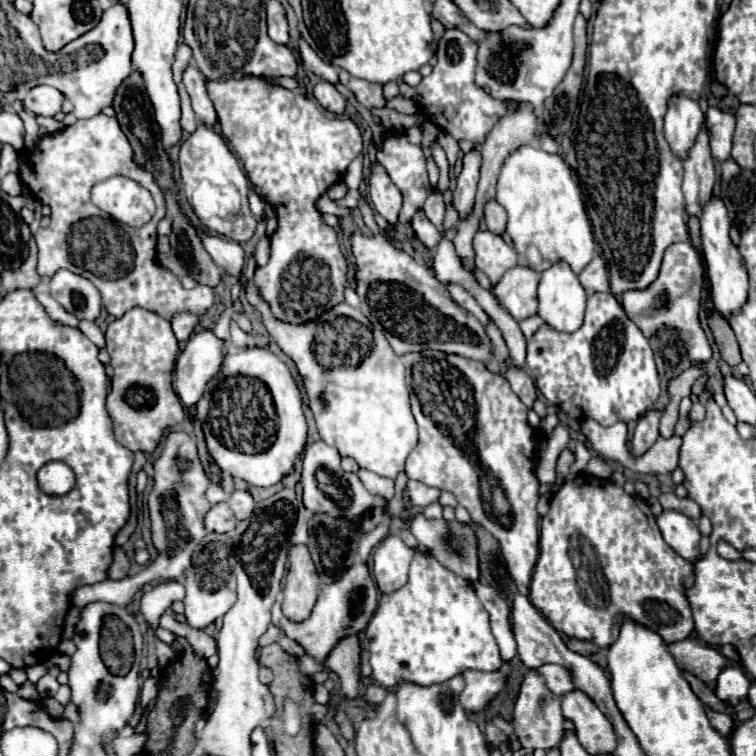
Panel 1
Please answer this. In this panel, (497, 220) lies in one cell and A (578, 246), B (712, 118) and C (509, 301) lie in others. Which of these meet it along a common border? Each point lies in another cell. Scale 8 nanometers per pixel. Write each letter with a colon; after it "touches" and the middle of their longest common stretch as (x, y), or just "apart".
A: touches (504, 210)
B: apart
C: apart

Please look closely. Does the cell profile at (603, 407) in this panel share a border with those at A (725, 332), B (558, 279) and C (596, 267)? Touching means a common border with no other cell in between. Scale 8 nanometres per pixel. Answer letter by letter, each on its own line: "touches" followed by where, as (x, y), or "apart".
A: apart
B: touches (575, 330)
C: touches (599, 292)

